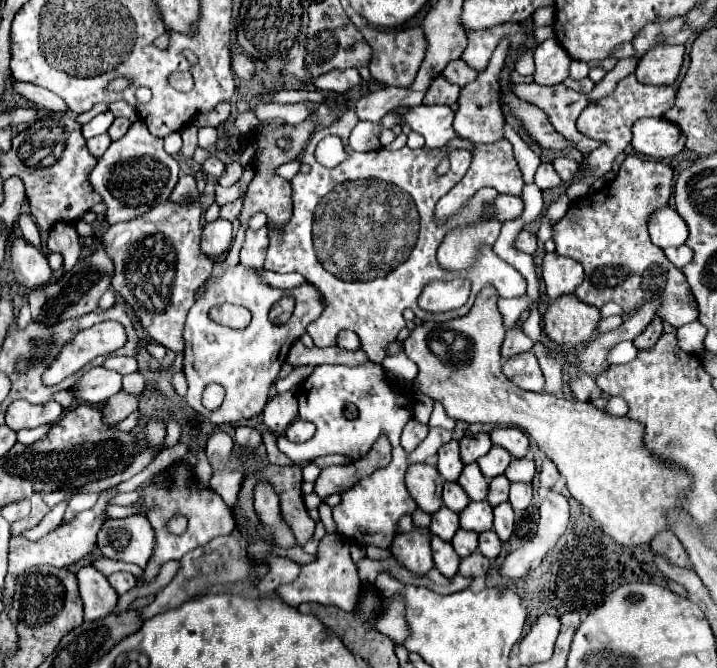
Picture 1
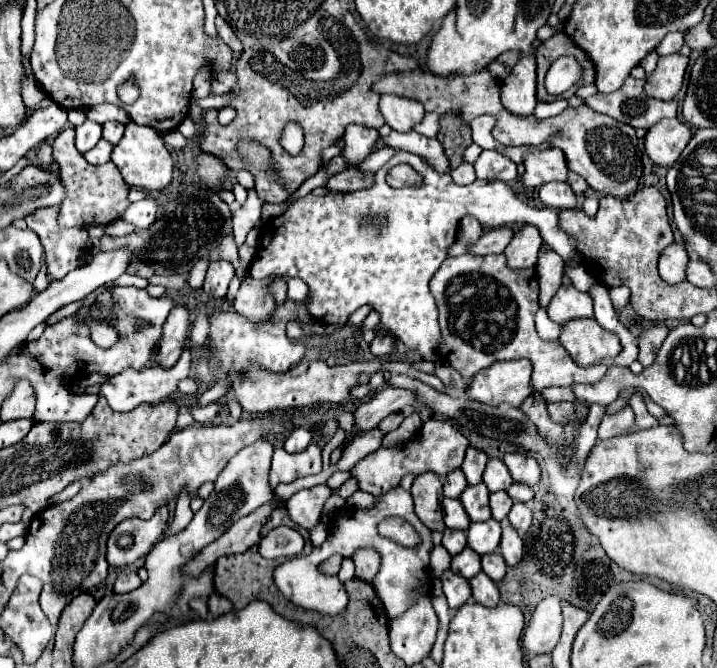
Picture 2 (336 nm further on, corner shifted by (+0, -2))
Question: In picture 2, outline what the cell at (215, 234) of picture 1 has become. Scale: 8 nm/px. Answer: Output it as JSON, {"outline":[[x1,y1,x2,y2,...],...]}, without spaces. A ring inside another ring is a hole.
{"outline":[[215,261,207,269,203,291,215,299,225,299,227,287,233,277,235,277,235,269,229,261]]}

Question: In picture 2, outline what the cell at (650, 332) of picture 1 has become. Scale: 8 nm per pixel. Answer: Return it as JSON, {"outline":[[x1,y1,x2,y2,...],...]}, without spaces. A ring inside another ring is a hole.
{"outline":[[655,325,639,335,639,363,643,367,649,367,655,361,655,355,665,341,669,329,665,325]]}

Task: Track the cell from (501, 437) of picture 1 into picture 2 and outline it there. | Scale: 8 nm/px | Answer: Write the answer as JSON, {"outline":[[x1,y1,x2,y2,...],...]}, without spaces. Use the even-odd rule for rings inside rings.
{"outline":[[507,453,503,457,503,461,505,461,511,477,517,483,525,483,529,487,539,483,541,469,539,469,539,463,531,455,525,455,525,453]]}

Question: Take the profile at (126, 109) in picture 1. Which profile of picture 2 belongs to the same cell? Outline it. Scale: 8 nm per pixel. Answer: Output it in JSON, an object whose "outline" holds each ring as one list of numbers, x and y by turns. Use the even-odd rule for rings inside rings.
{"outline":[[103,103,103,105,95,105,95,107,91,107,91,109,85,109,85,113,87,113,87,119,91,119,91,121,95,121,95,123,105,123,105,121,117,121,117,123,123,123,123,125,127,125,129,121,131,121,131,117,121,109,121,107,117,107,117,105,107,105,107,103]]}

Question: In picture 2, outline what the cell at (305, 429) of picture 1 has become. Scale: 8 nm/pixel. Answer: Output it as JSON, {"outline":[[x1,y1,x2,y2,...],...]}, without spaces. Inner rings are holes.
{"outline":[[293,429,291,435,285,441,285,451,287,453,299,453,299,451,307,449,311,439,313,439,311,431,307,431,307,429]]}

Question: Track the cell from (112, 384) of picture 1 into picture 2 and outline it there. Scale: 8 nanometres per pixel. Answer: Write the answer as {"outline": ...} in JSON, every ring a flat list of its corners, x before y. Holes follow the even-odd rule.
{"outline":[[185,349,179,357,179,361,169,367,169,369,163,369,159,365,153,365,153,367,145,367,141,371,135,371,135,369,125,369,121,371,119,375,111,377,109,381,105,381,101,385,101,395,109,401,111,409,115,411,131,411,133,407,141,405,141,403,159,403,159,401,165,401,169,397,175,395,177,391,177,383,185,377,191,375,191,367,193,367,193,359,191,359,191,351]]}

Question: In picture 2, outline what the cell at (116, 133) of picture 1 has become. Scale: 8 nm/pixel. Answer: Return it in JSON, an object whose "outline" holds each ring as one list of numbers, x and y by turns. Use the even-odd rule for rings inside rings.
{"outline":[[107,121,103,125,103,139,107,139,111,145,117,145,119,139,123,137,123,131,125,131,125,125,121,125,117,121]]}

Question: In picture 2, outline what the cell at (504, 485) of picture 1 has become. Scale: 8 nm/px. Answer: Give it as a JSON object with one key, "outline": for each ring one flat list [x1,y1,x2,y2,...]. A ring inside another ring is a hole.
{"outline":[[505,491,491,493,491,513,493,513,493,517,497,521,503,521,509,515,511,505,513,505,513,501,511,501,511,497]]}

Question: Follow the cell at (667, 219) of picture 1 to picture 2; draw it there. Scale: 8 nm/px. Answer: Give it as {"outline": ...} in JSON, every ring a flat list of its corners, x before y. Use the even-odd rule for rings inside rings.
{"outline":[[669,245,661,257,659,257,659,273,663,277,665,283,677,285,681,281,685,281,685,269,687,269,687,251,683,245]]}

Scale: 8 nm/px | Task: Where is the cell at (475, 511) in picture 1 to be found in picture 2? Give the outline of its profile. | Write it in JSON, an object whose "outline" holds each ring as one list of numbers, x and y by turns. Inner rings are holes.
{"outline":[[495,519,483,523,471,523,471,527,467,529,467,537,469,537,469,547,475,553,479,555,495,553,501,541,501,527]]}

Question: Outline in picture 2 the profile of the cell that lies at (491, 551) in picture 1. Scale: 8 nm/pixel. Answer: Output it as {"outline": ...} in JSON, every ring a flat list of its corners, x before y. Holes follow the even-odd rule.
{"outline":[[489,553,489,555,483,555,481,557,481,565,483,565,483,573,487,577,491,577,495,583,499,583,505,573,507,573,507,565,505,565,505,559,499,555,499,553]]}

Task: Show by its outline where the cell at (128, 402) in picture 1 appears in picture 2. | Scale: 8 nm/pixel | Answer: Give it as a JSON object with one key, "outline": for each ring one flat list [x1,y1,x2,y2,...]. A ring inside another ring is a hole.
{"outline":[[177,305,171,309,167,323,163,327,163,339,159,343,159,353,155,357,157,365,161,367,173,367,187,345,189,339,189,309,183,305]]}

